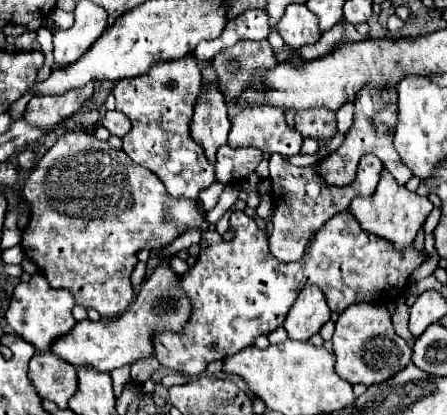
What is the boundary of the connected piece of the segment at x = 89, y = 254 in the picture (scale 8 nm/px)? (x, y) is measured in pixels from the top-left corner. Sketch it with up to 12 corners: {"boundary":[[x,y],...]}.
{"boundary":[[71,130],[23,184],[21,240],[101,316],[139,250],[209,228],[123,150]]}

